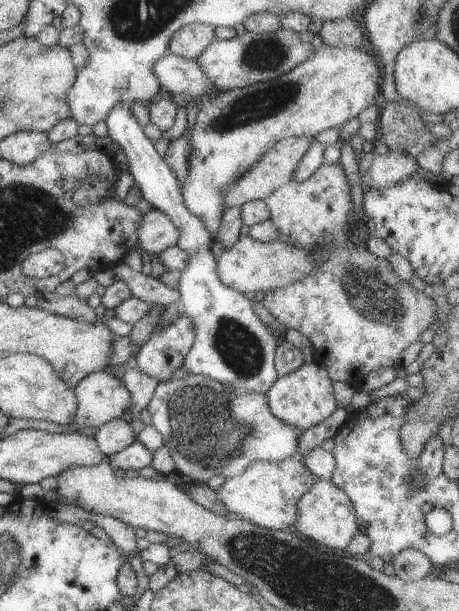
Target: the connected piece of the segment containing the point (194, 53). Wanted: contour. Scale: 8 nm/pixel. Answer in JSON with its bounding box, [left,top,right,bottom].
[169,23,218,59]

